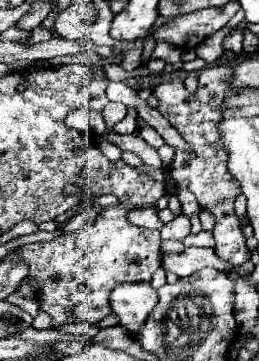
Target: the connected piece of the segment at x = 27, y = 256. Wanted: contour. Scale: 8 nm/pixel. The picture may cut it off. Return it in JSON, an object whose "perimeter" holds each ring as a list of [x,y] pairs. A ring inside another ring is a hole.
{"perimeter":[[[108,207],[100,211],[100,215],[92,225],[86,225],[78,233],[72,233],[72,235],[64,233],[54,241],[30,243],[20,249],[22,259],[30,267],[28,275],[42,283],[40,309],[50,313],[52,327],[58,327],[62,323],[72,323],[74,315],[78,315],[82,323],[88,323],[88,325],[98,323],[100,319],[110,315],[108,297],[116,285],[130,283],[130,281],[150,281],[152,273],[160,267],[160,231],[136,227],[128,221],[126,215],[128,211],[124,207]]]}

